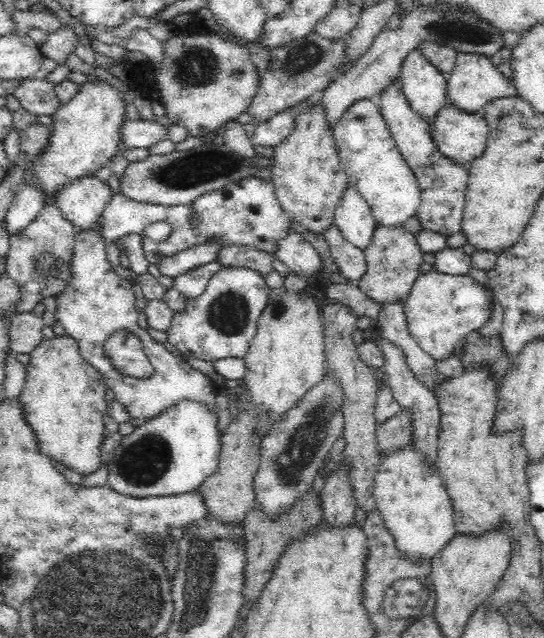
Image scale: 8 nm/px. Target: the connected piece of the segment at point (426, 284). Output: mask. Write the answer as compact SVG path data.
M439 272L421 274L412 286L410 295L403 301L404 315L410 336L436 362L447 361L459 343L476 336L477 330L489 321L492 313L492 300L491 291L479 281L473 281L470 276L453 276Z

